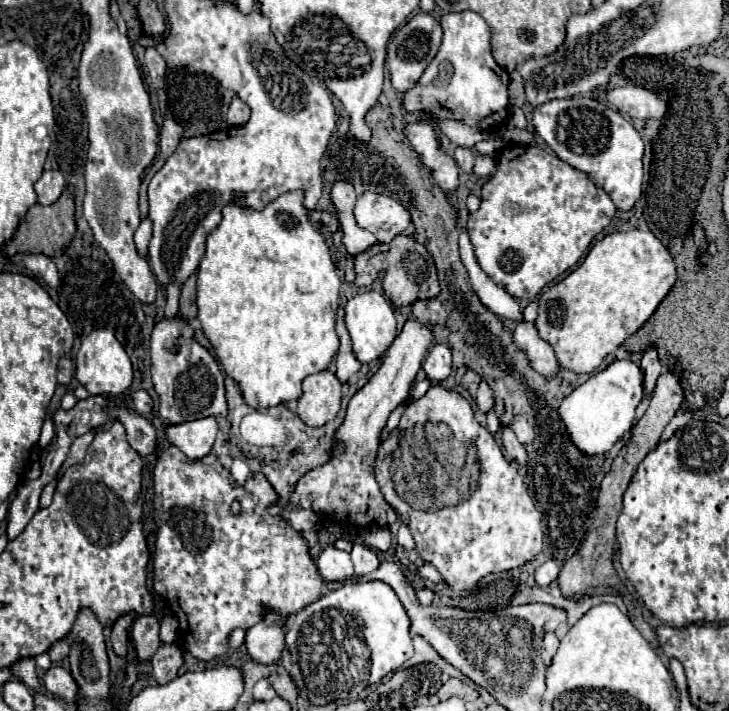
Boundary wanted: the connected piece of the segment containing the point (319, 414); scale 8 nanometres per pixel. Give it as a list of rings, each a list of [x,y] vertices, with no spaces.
[[[330,370],[304,378],[304,394],[298,400],[298,416],[312,428],[334,420],[342,402],[342,382]]]

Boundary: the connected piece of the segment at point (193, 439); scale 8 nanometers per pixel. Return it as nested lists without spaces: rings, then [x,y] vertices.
[[[212,416],[184,422],[184,424],[170,424],[164,428],[168,440],[178,446],[188,458],[198,460],[212,450],[212,444],[218,434],[218,424]]]

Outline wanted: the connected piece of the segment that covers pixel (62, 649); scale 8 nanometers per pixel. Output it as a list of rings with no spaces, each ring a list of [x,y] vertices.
[[[58,640],[58,642],[52,644],[52,648],[48,650],[48,656],[50,656],[50,660],[56,664],[56,662],[60,662],[62,658],[66,658],[68,652],[70,652],[68,642],[66,642],[66,640]]]

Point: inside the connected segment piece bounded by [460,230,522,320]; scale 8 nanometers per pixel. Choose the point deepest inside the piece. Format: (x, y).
(497, 299)

